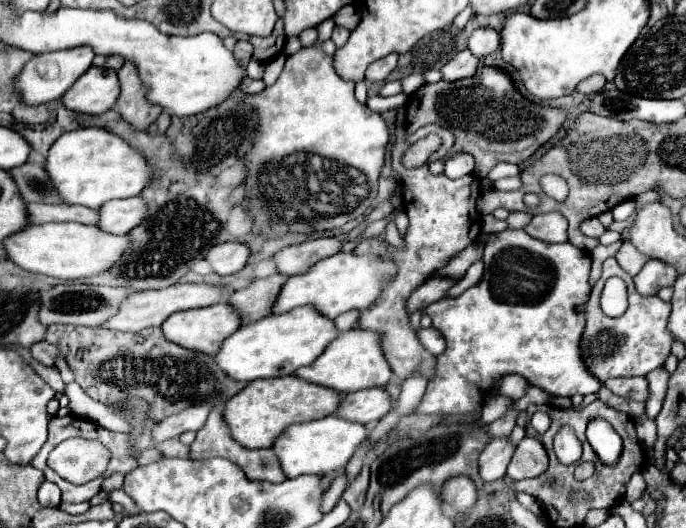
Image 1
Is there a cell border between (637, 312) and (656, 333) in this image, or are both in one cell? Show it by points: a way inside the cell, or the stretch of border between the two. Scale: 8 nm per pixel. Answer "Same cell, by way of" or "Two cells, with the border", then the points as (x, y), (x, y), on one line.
Same cell, by way of (648, 321)

